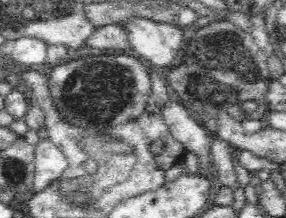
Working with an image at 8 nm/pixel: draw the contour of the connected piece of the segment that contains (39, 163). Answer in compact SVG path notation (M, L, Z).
M50 139L40 140L35 146L34 191L42 191L51 181L61 177L67 165L66 157L55 144L50 142Z

